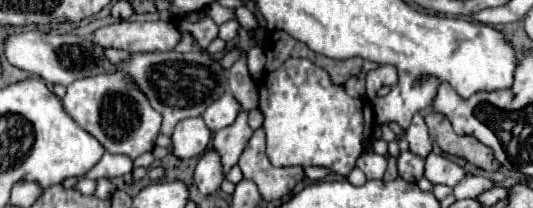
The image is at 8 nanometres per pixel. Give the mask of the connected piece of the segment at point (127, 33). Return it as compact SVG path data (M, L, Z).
M120 21L106 27L98 27L92 33L92 43L98 47L126 49L132 53L172 51L182 41L182 33L170 21L130 23Z

